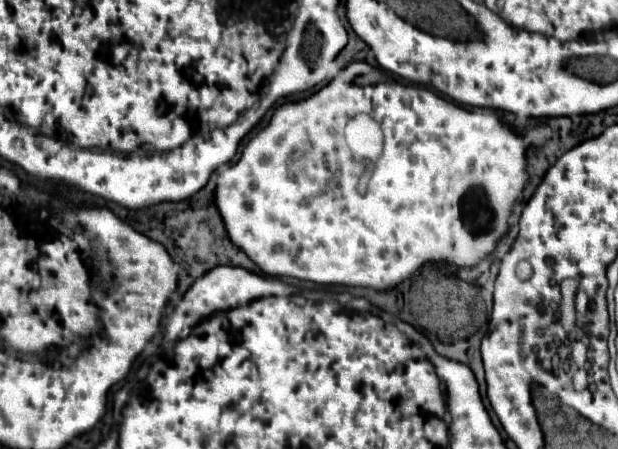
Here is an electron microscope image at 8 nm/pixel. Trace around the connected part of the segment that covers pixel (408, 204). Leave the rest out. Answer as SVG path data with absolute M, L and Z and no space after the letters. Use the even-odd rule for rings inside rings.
M355 62L349 64L345 70L337 74L335 80L331 80L325 88L321 88L315 96L303 100L303 102L293 102L285 104L275 110L273 120L269 122L267 128L263 128L257 136L249 140L245 146L241 160L237 164L231 164L219 178L219 184L215 188L215 202L217 208L223 216L223 222L227 226L227 232L233 240L235 246L239 246L243 252L249 254L249 258L265 272L271 276L295 276L301 280L311 280L317 284L355 284L355 286L365 286L365 288L377 288L377 290L387 290L399 284L401 280L409 278L419 266L425 262L433 260L447 260L457 266L473 266L491 250L495 248L495 242L507 232L507 218L513 202L521 196L521 190L527 182L527 142L517 136L509 126L499 122L499 118L493 114L493 110L487 112L477 112L477 110L465 110L463 106L457 106L455 102L437 96L435 92L423 88L423 86L411 86L399 82L395 76L387 74L385 70L373 68L367 62ZM357 114L369 114L375 122L379 122L385 144L381 156L371 162L371 160L355 160L353 152L347 144L345 136L345 124L357 116ZM469 194L483 194L487 202L487 222L489 228L481 234L473 234L463 220L463 200Z

